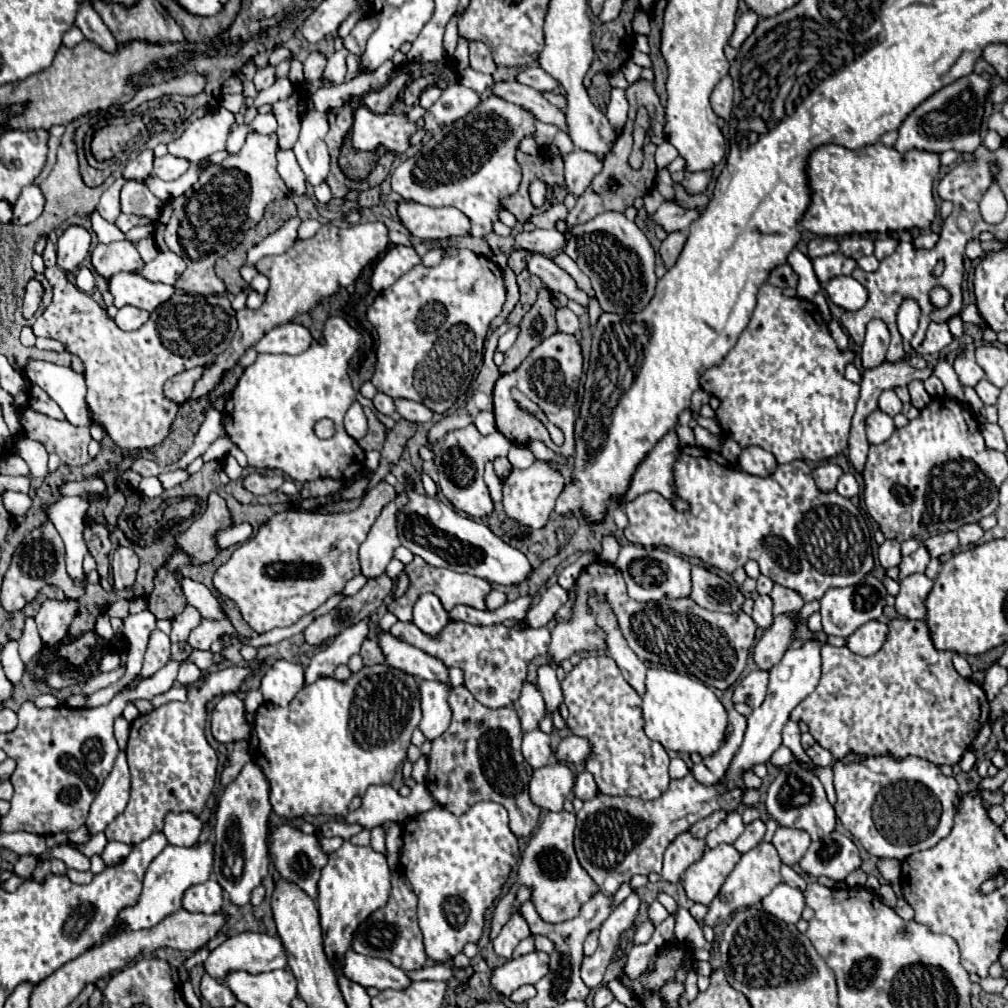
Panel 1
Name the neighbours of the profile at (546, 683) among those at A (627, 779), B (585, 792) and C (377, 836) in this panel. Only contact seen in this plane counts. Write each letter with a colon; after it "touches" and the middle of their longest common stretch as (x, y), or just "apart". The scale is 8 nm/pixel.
A: touches (562, 692)
B: apart
C: apart

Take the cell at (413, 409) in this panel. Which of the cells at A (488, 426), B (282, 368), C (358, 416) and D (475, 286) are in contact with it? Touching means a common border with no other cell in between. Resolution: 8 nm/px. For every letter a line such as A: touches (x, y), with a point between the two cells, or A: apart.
A: apart
B: apart
C: apart
D: touches (418, 402)

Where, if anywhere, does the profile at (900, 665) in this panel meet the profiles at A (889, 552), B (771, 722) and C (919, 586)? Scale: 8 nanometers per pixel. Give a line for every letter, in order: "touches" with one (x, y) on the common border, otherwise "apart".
A: apart
B: touches (816, 685)
C: touches (910, 618)

